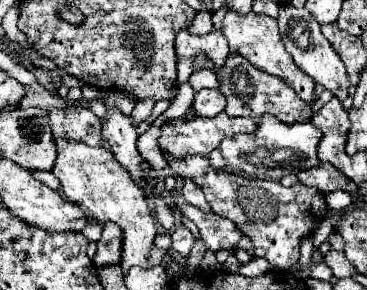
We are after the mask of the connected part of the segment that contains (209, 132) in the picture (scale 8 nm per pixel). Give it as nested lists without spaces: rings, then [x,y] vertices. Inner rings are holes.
[[[220,112],[214,118],[202,118],[196,116],[192,120],[180,118],[180,120],[172,120],[162,128],[162,136],[158,140],[160,148],[176,158],[184,158],[184,156],[194,156],[194,154],[210,154],[212,150],[216,150],[220,146],[220,142],[224,138],[236,136],[236,134],[250,134],[254,132],[254,128],[258,128],[260,118],[230,118],[226,112]]]

